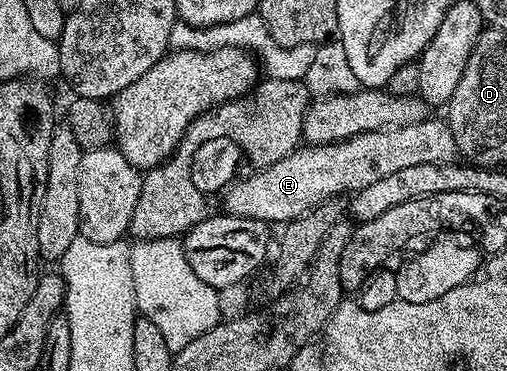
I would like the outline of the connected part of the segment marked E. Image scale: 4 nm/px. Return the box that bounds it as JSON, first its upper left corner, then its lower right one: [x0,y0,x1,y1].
[222,115,459,223]

